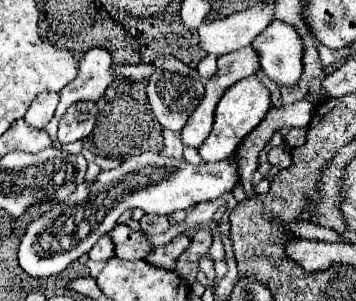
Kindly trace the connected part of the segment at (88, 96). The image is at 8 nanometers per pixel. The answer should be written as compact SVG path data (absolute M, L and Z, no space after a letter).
M93 48L93 50L87 50L81 64L79 64L79 72L77 72L77 78L73 82L69 82L61 92L61 100L59 100L59 106L57 106L57 112L55 112L55 118L61 118L65 112L67 112L67 106L79 102L79 100L93 100L97 102L105 88L111 84L111 72L109 72L109 66L111 66L113 58L107 50L101 50L101 48Z

